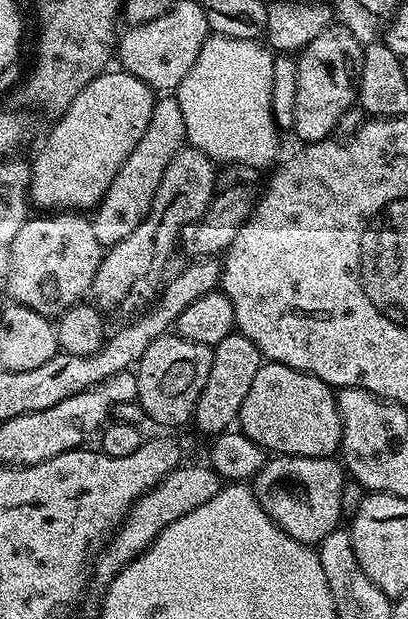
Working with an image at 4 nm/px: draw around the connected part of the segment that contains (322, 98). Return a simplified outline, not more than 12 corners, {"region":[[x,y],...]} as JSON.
{"region":[[329,24],[298,54],[291,128],[326,141],[357,104],[362,41]]}

